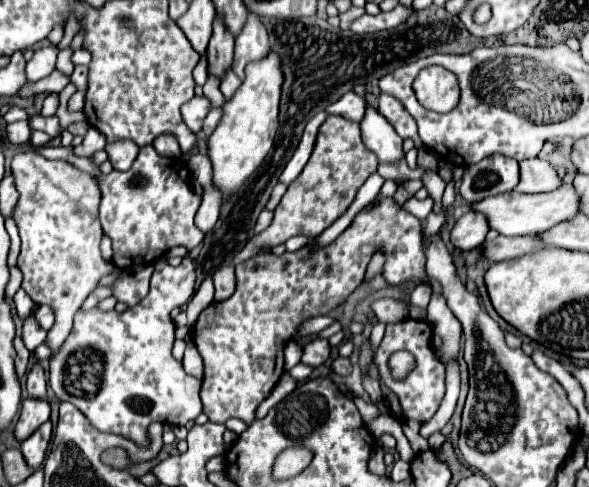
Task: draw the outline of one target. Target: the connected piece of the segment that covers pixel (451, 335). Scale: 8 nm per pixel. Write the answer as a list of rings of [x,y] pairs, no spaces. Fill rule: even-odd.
[[[431,296],[427,306],[427,322],[431,324],[433,332],[443,338],[443,362],[455,358],[459,352],[461,324],[445,304],[443,296]]]

